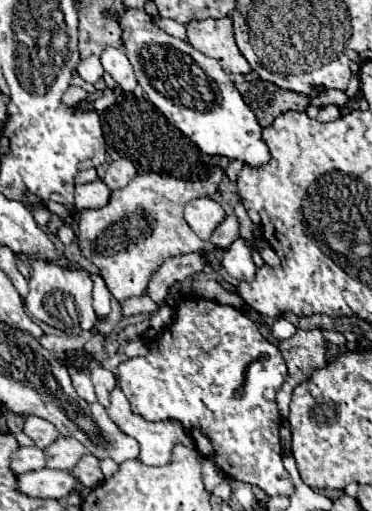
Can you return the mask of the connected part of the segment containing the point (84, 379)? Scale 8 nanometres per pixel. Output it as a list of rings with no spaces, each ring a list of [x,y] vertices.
[[[72,372],[72,384],[74,384],[74,390],[78,392],[80,398],[84,398],[86,402],[96,402],[94,388],[92,388],[92,382],[90,382],[88,374],[84,374],[84,372]]]

